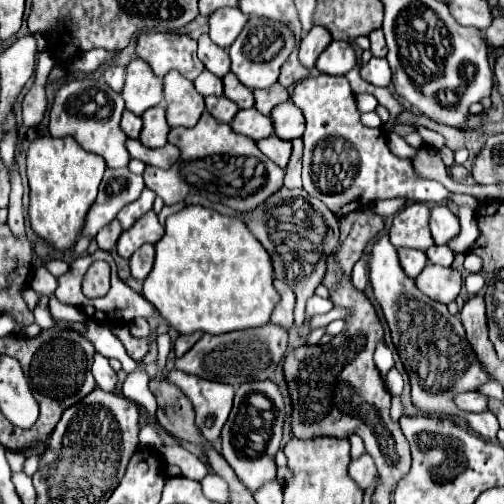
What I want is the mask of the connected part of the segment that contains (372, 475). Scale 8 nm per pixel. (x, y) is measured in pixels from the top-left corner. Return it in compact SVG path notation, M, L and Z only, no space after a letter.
M363 455L357 461L351 461L349 463L349 475L359 485L361 491L367 491L373 485L377 485L377 477L379 477L379 473L375 469L375 463L369 455Z

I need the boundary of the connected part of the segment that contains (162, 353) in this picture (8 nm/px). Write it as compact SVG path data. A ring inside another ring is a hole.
M165 333L165 335L159 335L157 337L157 347L159 347L159 357L157 357L157 363L165 365L165 359L167 359L167 353L171 351L171 337Z

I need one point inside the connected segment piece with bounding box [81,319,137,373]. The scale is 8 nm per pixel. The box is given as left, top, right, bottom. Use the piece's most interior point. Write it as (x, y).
(105, 342)

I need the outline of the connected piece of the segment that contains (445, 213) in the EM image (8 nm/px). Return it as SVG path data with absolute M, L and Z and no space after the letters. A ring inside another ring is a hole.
M437 205L431 209L431 235L435 239L435 245L447 245L451 239L459 235L459 219L453 215L453 211L445 205Z

